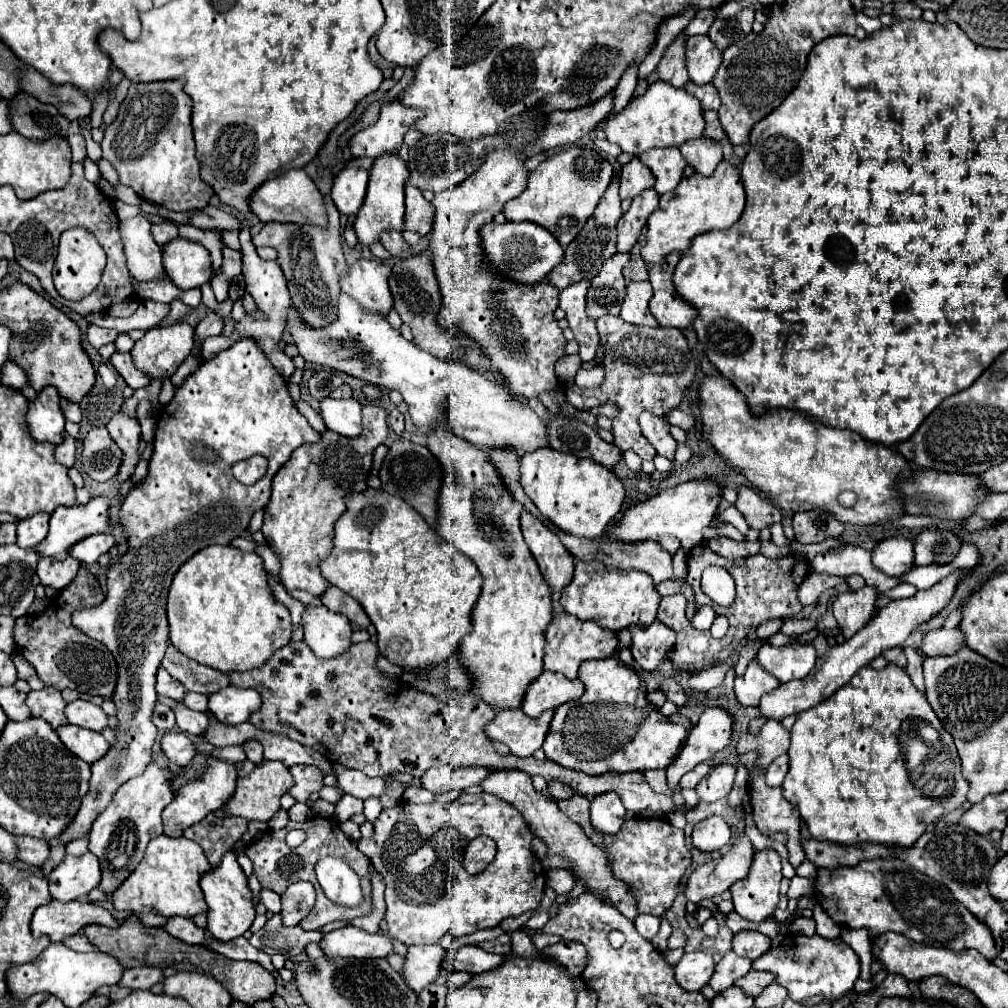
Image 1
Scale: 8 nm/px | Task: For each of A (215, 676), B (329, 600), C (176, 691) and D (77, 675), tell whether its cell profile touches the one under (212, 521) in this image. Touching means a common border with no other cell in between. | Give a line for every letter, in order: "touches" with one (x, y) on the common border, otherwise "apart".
A: touches (164, 655)
B: apart
C: touches (155, 681)
D: touches (97, 639)

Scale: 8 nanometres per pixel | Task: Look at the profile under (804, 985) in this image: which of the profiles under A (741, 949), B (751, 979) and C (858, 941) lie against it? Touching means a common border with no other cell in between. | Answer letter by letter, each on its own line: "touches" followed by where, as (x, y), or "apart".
A: touches (761, 955)
B: touches (766, 971)
C: touches (854, 953)

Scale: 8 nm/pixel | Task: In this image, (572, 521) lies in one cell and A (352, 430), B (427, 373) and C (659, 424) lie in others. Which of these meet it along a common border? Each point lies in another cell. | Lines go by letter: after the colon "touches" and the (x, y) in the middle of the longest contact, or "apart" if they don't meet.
A: apart
B: touches (534, 450)
C: apart

